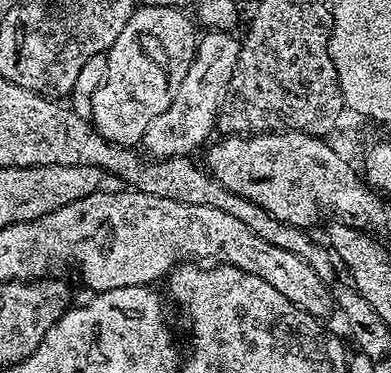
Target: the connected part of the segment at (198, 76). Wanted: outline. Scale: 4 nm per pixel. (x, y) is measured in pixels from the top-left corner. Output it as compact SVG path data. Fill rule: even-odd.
M213 29L199 35L196 55L190 64L190 72L186 72L186 80L182 80L182 88L178 88L174 100L170 100L170 108L154 116L154 120L150 120L150 128L146 128L142 150L145 150L143 153L149 159L163 160L191 155L191 150L198 149L200 145L203 147L213 137L211 134L216 130L216 117L226 96L234 64L238 64L240 55L242 42L234 35L227 30Z

